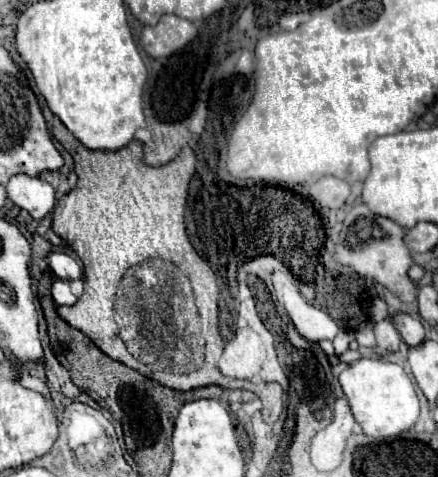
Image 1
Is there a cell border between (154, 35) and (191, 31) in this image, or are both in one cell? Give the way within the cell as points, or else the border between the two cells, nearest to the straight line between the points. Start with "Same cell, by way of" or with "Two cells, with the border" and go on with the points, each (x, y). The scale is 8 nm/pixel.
Same cell, by way of (176, 41)

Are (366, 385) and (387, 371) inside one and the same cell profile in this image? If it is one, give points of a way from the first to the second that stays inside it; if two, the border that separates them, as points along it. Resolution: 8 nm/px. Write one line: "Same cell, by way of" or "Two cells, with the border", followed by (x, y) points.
Same cell, by way of (375, 379)

